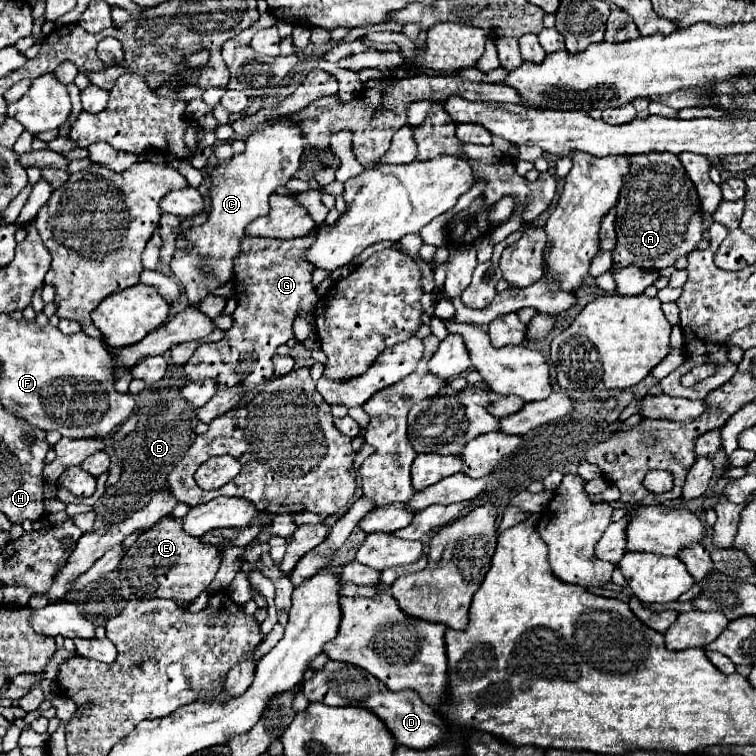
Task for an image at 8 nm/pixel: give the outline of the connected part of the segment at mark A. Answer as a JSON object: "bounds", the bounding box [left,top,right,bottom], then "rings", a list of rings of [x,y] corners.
{"bounds":[613,153,703,269],"rings":[[[643,153],[631,155],[631,173],[625,177],[625,185],[617,203],[617,247],[613,251],[615,267],[643,267],[643,269],[663,269],[675,265],[675,261],[689,251],[697,249],[703,237],[703,213],[699,207],[699,195],[693,193],[693,183],[685,173],[679,157],[673,153]]]}

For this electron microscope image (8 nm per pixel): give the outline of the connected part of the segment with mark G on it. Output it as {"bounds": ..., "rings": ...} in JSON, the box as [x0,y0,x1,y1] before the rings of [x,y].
{"bounds":[185,225,319,391],"rings":[[[315,225],[309,235],[297,239],[263,239],[263,237],[241,239],[243,247],[241,247],[241,255],[235,259],[235,277],[233,277],[233,289],[237,299],[237,309],[233,313],[233,327],[225,333],[223,341],[197,347],[197,351],[191,355],[191,359],[185,365],[185,375],[191,381],[215,379],[219,389],[223,389],[225,385],[231,387],[235,383],[245,383],[247,391],[251,391],[259,383],[273,377],[271,357],[275,355],[275,349],[293,337],[293,321],[299,315],[299,311],[313,311],[315,303],[319,301],[311,279],[313,267],[311,263],[307,263],[307,259],[303,259],[303,251],[311,247],[311,239],[315,239],[317,229],[319,225]]]}

